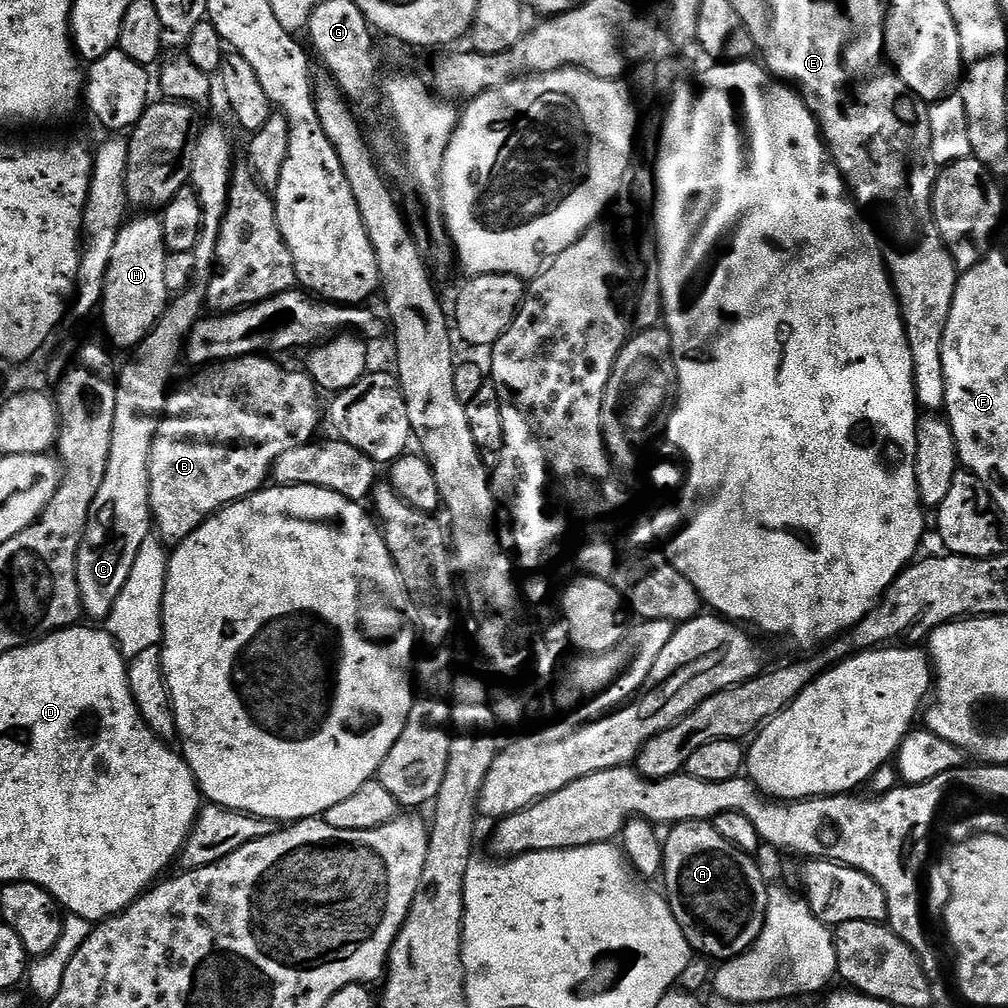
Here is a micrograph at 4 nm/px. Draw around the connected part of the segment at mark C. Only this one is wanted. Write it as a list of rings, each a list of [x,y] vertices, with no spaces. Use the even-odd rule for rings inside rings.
[[[203,287],[188,288],[177,298],[177,300],[175,297],[165,310],[164,317],[152,327],[152,333],[138,346],[138,351],[135,353],[137,356],[134,357],[121,372],[119,369],[118,375],[115,377],[116,401],[114,402],[114,430],[112,431],[112,437],[110,438],[110,458],[106,462],[106,478],[102,478],[102,486],[98,486],[98,494],[94,494],[94,502],[90,502],[90,518],[86,522],[86,530],[80,539],[78,558],[76,559],[76,578],[78,580],[78,590],[80,591],[80,607],[83,615],[87,617],[87,619],[88,616],[92,619],[89,621],[107,621],[108,615],[114,610],[114,602],[118,598],[118,594],[122,594],[122,586],[126,586],[126,578],[130,578],[130,566],[134,566],[134,558],[138,556],[138,550],[142,546],[142,542],[149,539],[150,533],[153,531],[152,508],[148,504],[148,499],[150,498],[150,490],[148,489],[148,455],[150,454],[150,446],[154,440],[156,425],[159,424],[162,419],[162,413],[165,411],[166,403],[170,395],[168,383],[172,380],[172,371],[176,368],[176,359],[181,359],[184,341],[188,339],[188,332],[196,325],[196,321],[201,319],[202,311],[200,312],[200,307],[203,309],[205,304],[206,292]]]

